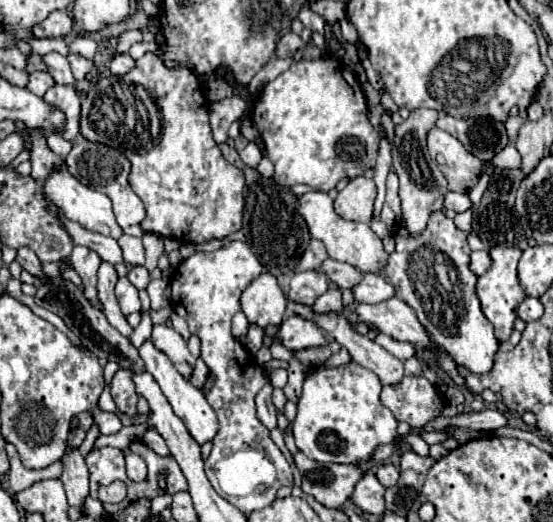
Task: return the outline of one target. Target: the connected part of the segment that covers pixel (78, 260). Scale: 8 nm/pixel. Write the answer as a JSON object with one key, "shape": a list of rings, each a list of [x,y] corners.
{"shape":[[[75,247],[71,253],[69,263],[73,265],[73,269],[79,273],[81,281],[83,281],[83,295],[85,299],[93,305],[103,309],[99,297],[97,297],[97,269],[101,263],[101,257],[91,251],[89,247]]]}

